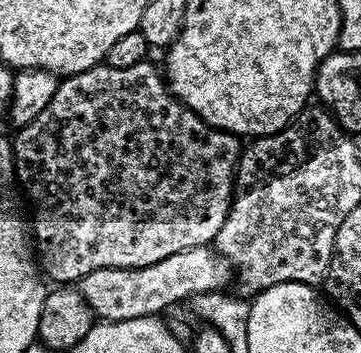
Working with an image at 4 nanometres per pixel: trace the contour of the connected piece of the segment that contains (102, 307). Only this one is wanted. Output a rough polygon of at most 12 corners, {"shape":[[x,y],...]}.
{"shape":[[198,245],[77,282],[96,318],[154,317],[226,290],[231,264]]}

